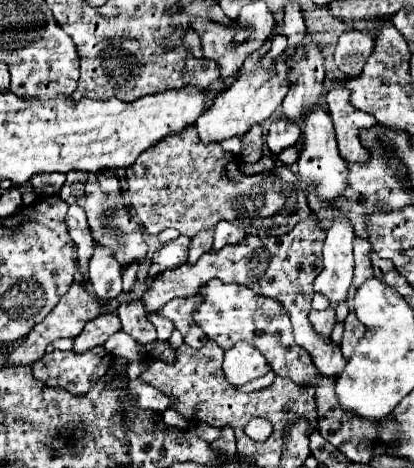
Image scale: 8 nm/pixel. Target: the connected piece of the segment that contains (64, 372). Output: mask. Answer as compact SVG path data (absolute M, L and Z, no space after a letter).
M94 347L94 349L88 349L84 353L76 353L76 351L52 351L52 353L46 353L42 359L38 359L32 369L34 369L34 377L38 377L40 381L44 381L46 385L52 385L52 387L62 387L66 391L70 391L72 395L84 395L88 393L108 371L110 367L110 361L112 361L112 355L102 347Z

